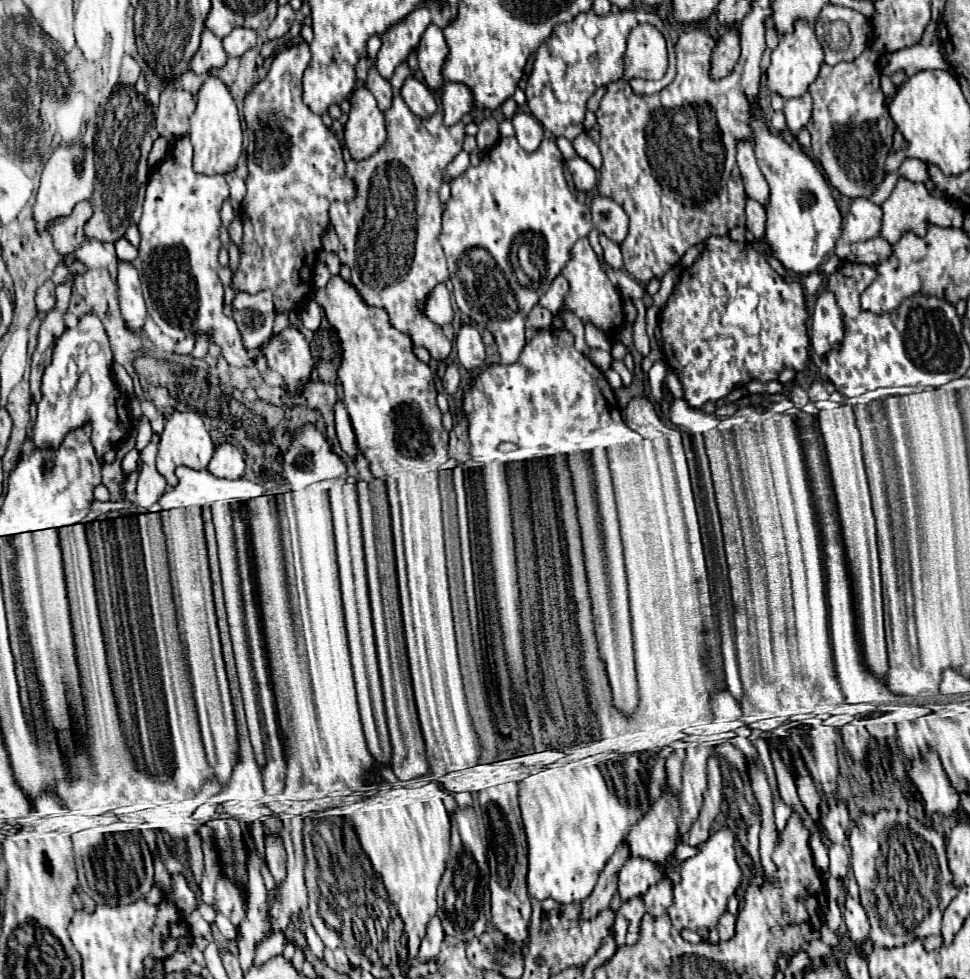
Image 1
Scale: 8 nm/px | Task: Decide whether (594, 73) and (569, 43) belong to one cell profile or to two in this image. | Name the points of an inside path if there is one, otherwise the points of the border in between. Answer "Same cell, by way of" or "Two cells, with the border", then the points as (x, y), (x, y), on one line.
Same cell, by way of (587, 66), (582, 49)

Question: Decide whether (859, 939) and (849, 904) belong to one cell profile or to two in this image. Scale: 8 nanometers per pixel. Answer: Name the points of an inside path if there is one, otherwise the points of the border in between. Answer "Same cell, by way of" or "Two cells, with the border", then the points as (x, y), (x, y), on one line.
Same cell, by way of (857, 932), (857, 913)

